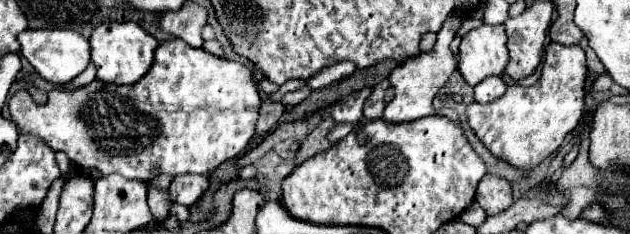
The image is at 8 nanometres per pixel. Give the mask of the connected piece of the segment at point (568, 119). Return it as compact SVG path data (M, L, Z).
M549 43L541 77L531 87L511 85L505 95L493 103L473 103L467 107L467 119L485 147L499 159L527 171L555 153L583 115L583 85L587 77L585 51L579 45Z

